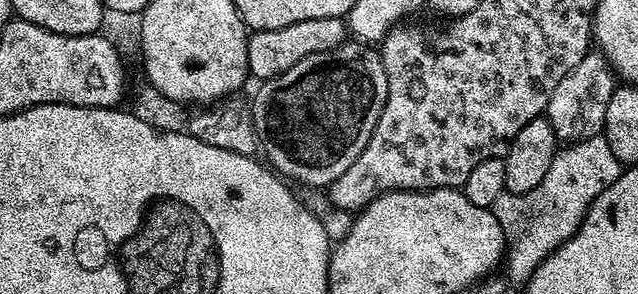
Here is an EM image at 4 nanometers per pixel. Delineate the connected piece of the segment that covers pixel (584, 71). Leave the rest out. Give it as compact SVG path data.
M585 54L584 59L573 70L562 76L558 88L554 88L548 101L546 117L554 128L557 139L561 143L571 144L601 137L604 133L606 107L609 106L610 96L617 85L618 79L603 54Z

